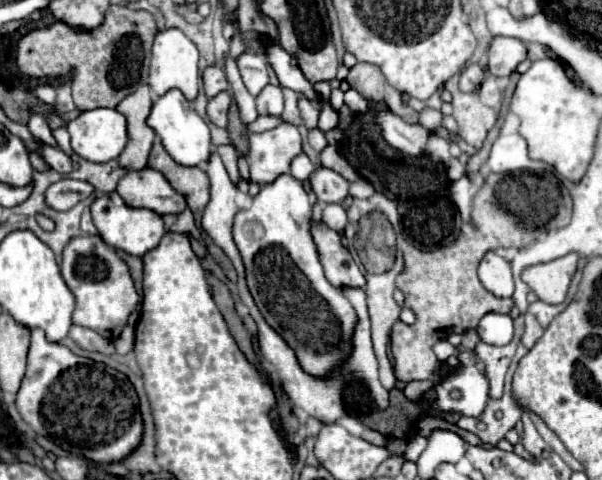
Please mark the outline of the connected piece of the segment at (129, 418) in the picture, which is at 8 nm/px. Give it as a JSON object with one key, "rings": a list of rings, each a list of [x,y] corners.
{"rings":[[[31,330],[31,346],[27,354],[27,374],[17,394],[17,410],[23,420],[39,434],[53,440],[63,450],[71,454],[91,458],[101,464],[119,462],[129,456],[131,450],[139,446],[143,426],[141,426],[141,412],[137,408],[137,394],[125,374],[101,364],[93,362],[83,356],[75,356],[69,348],[61,344],[47,342],[43,330]]]}

